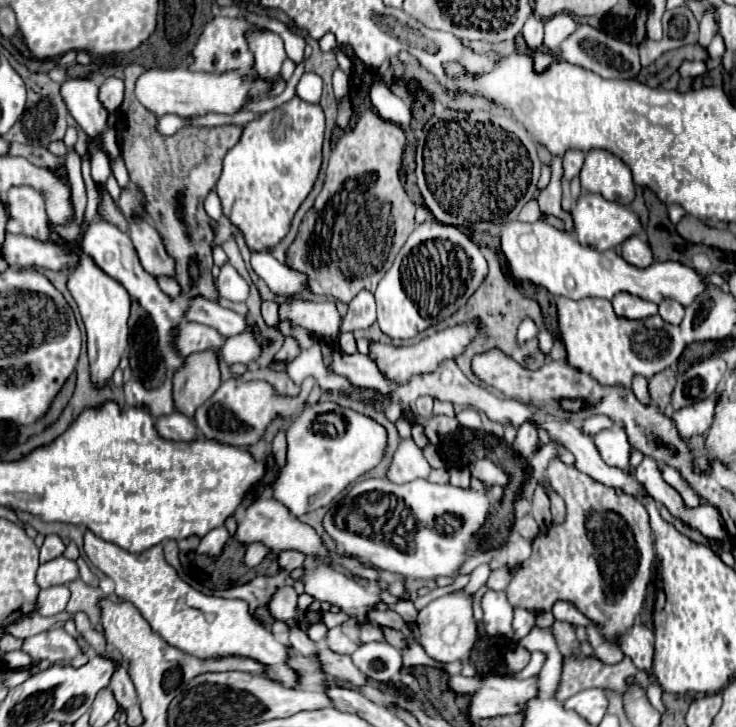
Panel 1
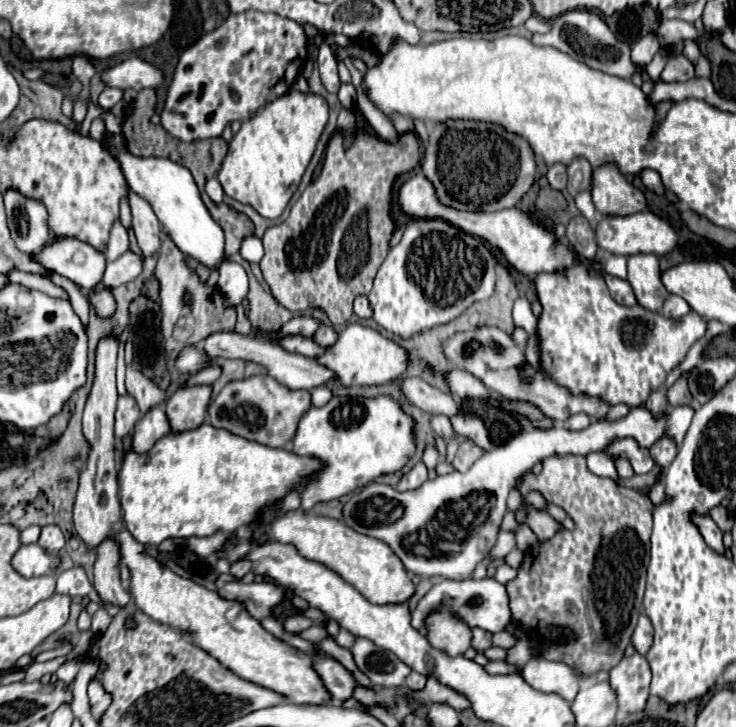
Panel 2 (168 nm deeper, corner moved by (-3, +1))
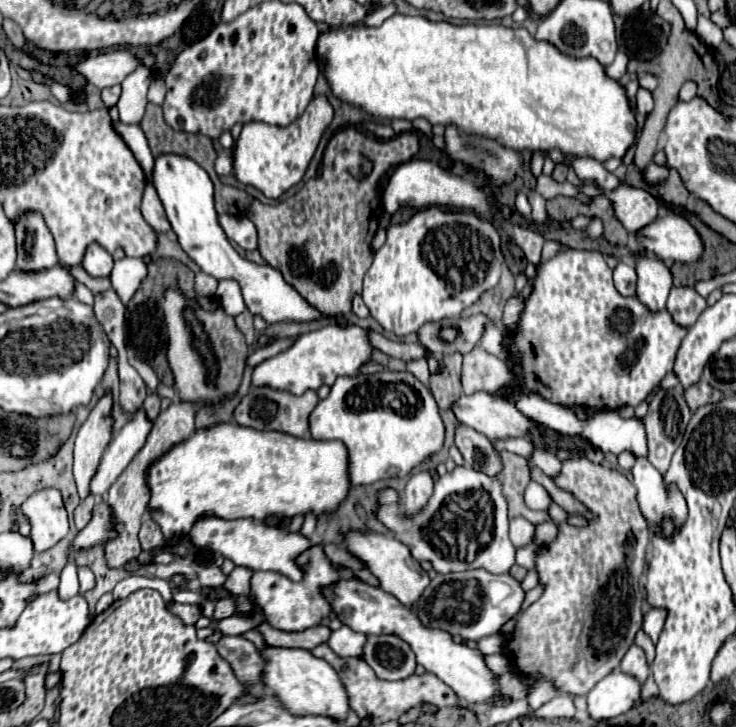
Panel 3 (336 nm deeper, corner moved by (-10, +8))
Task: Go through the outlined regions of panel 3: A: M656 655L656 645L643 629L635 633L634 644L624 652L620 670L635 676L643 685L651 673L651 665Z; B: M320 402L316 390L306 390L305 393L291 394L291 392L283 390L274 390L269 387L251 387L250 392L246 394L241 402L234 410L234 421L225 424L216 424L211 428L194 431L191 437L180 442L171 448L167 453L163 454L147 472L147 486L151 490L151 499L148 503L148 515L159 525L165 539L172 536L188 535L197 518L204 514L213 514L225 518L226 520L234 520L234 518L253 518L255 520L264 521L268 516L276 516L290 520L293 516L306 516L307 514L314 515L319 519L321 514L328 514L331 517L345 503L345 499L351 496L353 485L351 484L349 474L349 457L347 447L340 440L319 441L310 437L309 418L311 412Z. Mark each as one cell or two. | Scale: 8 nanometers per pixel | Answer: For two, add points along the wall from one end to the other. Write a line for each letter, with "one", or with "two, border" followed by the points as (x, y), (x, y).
A: two, border (634, 644), (636, 643), (643, 650), (647, 663), (650, 666)
B: two, border (233, 421), (255, 429), (272, 429), (299, 437), (309, 437)

